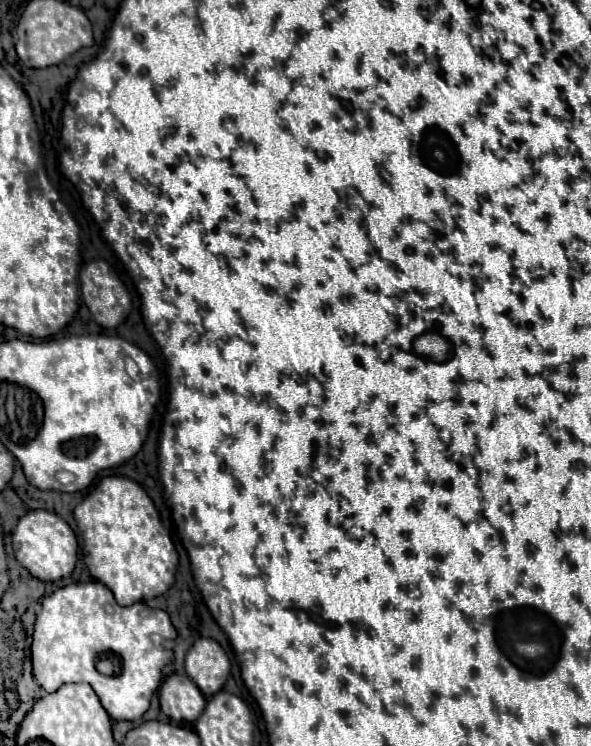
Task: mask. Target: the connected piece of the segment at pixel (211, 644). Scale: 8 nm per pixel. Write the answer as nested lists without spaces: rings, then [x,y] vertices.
[[[213,638],[197,640],[187,652],[185,672],[199,686],[205,698],[211,698],[211,694],[217,694],[223,688],[229,670],[229,658]]]

